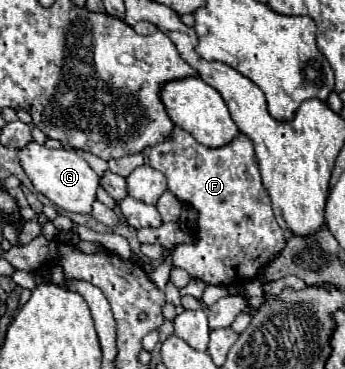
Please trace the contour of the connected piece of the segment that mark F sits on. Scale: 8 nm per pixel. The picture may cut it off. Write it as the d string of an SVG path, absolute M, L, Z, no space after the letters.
M176 126L172 140L152 148L150 166L168 178L168 190L182 204L198 210L196 242L178 244L172 250L174 266L184 268L192 278L222 286L246 282L258 276L284 248L284 230L274 218L248 136L240 134L222 148L208 148Z

